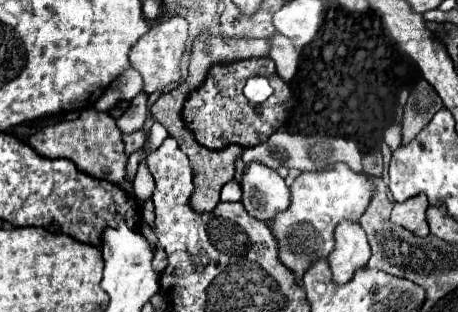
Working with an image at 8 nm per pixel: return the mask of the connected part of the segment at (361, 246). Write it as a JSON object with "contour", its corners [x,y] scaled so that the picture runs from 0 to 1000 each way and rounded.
{"contour":[[[742,715],[729,740],[734,792],[716,817],[729,907],[760,907],[777,862],[795,856],[808,830],[808,785],[795,734],[782,715]]]}

